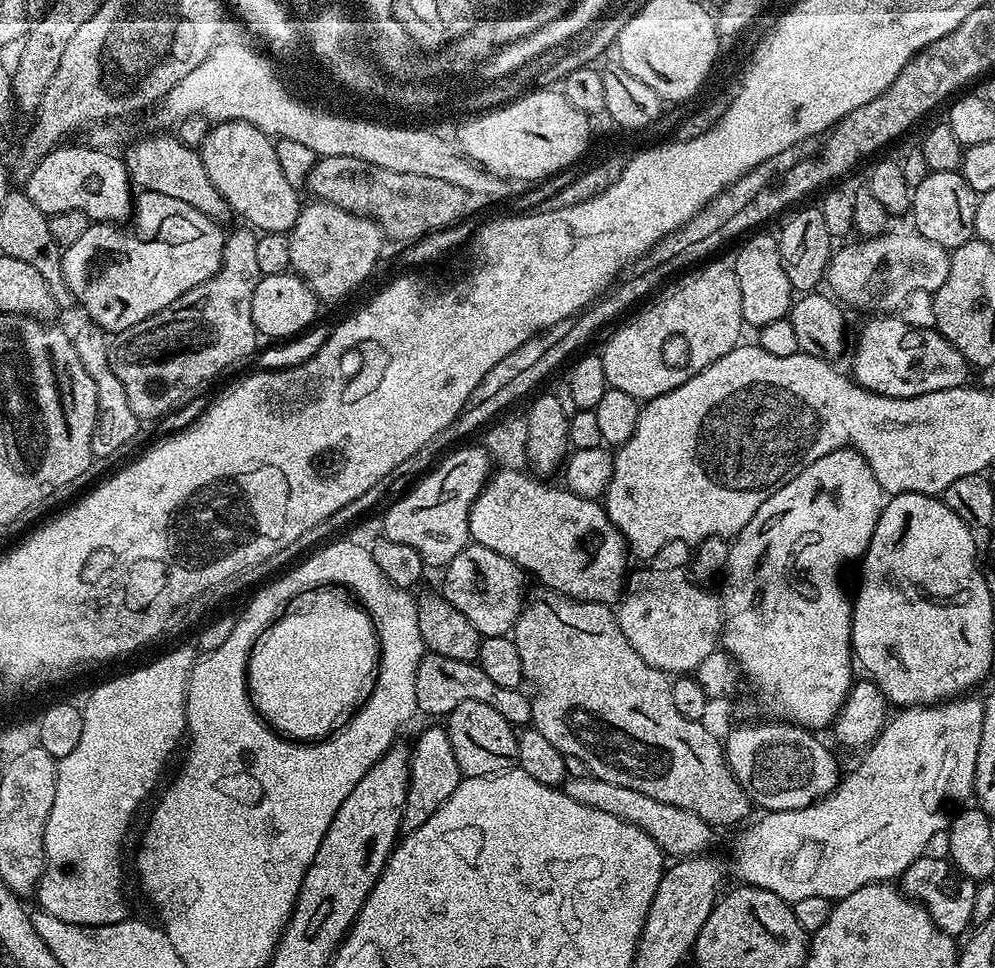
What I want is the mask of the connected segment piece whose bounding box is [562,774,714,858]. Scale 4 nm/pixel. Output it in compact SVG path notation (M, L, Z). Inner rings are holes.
M589 774L586 777L567 777L562 790L574 802L582 802L582 806L594 806L594 810L603 810L606 814L614 814L614 818L622 818L634 826L638 826L658 846L668 858L699 856L707 853L712 844L713 825L708 824L698 814L690 814L690 810L678 810L678 806L670 806L666 802L658 802L658 798L649 798L646 794L638 794L638 790L629 790L627 786L614 786L614 782L602 782L602 778Z

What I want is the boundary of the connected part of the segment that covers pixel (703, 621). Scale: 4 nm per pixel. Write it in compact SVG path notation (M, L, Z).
M640 566L636 573L633 571L626 580L626 591L622 597L622 603L619 605L616 617L622 626L622 634L626 634L626 642L630 642L630 646L634 646L634 650L638 650L638 658L642 658L642 662L646 662L650 666L654 666L658 671L665 674L692 674L704 659L706 654L717 651L718 645L722 640L722 629L724 626L724 609L722 600L719 595L716 596L707 587L701 586L689 575L687 571L679 572L676 568L648 568L652 566Z

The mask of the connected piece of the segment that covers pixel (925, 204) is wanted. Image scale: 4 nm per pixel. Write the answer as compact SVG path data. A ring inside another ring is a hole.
M929 172L918 186L912 189L910 217L915 235L930 238L938 246L949 250L962 246L973 239L976 231L976 201L978 193L959 172Z

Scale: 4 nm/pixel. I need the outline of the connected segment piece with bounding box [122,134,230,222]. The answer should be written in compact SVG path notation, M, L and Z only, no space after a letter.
M176 134L148 136L138 141L128 153L123 153L122 159L128 168L128 178L137 189L178 198L178 202L194 206L194 210L217 222L224 222L230 216L226 198L214 190L214 182L210 182L210 174L206 174L206 166L202 166L199 151L184 144Z

